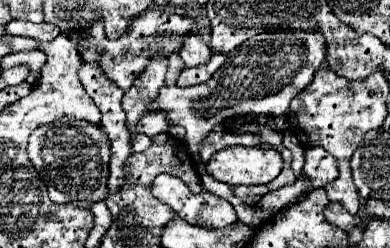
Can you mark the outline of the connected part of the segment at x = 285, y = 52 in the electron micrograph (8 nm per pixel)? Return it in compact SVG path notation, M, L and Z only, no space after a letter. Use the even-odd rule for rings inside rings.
M274 30L258 34L234 48L214 76L192 88L164 86L150 110L164 110L170 124L186 128L186 146L198 158L200 142L208 132L230 116L286 112L290 100L308 86L314 72L326 60L324 36L310 30Z

